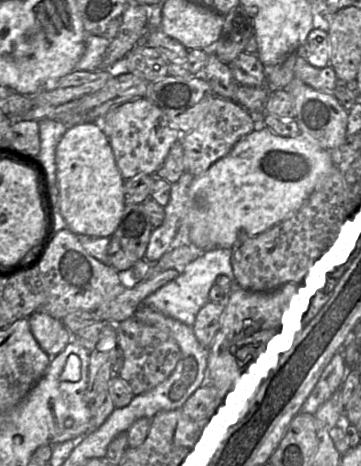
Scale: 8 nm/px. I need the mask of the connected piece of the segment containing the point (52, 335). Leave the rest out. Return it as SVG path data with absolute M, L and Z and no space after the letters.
M36 311L29 318L32 334L40 347L51 357L61 353L73 340L73 335L62 323L44 311Z

